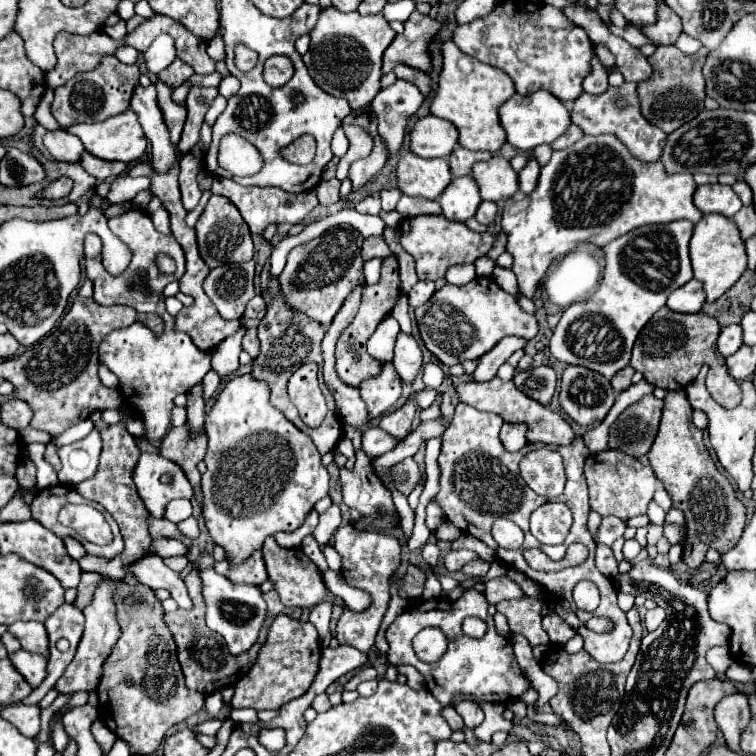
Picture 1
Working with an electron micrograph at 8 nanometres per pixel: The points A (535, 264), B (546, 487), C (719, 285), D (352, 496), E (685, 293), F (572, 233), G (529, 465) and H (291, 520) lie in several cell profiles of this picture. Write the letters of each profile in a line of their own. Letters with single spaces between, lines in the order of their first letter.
A F
B G
C
D
E
H

